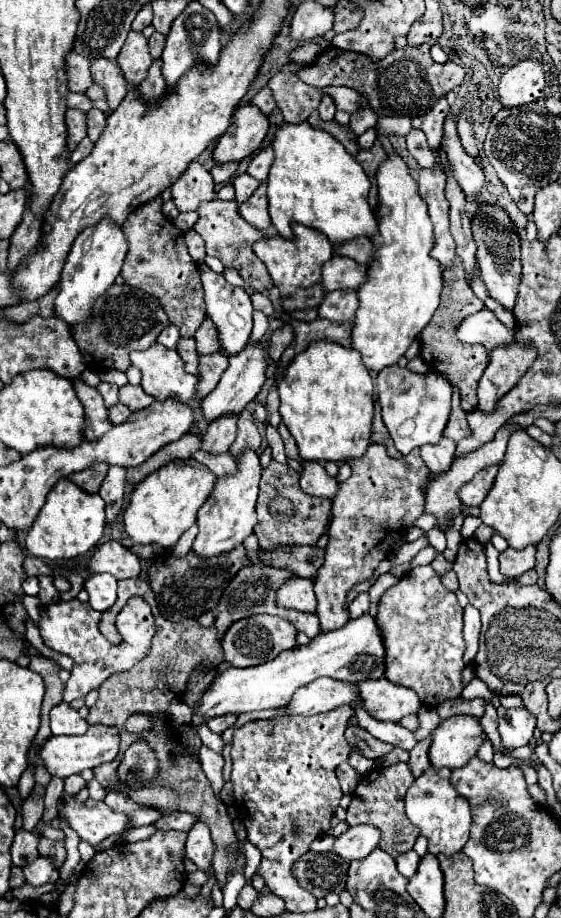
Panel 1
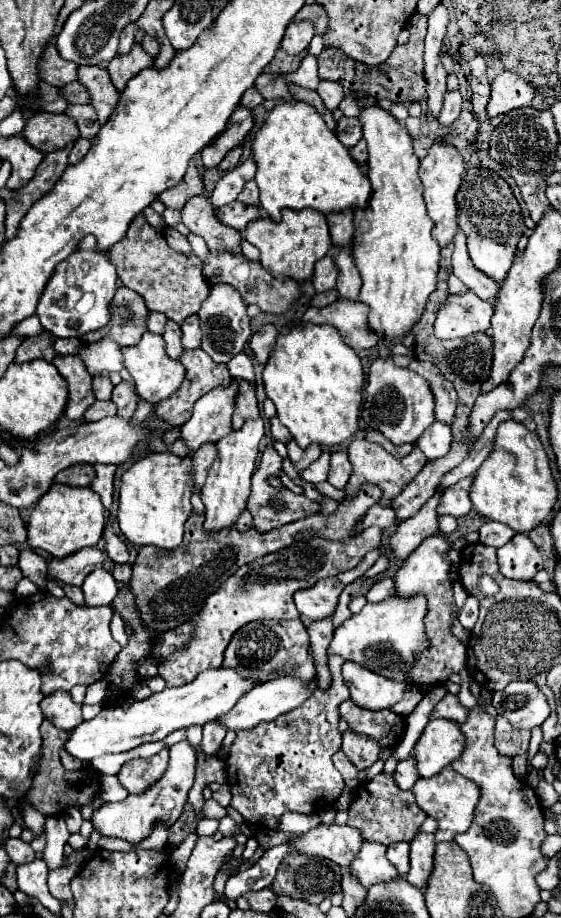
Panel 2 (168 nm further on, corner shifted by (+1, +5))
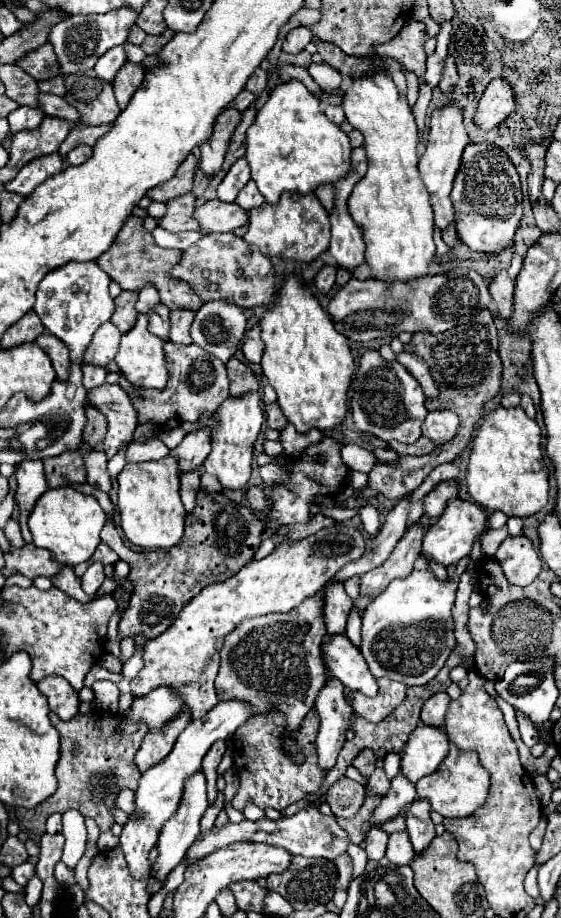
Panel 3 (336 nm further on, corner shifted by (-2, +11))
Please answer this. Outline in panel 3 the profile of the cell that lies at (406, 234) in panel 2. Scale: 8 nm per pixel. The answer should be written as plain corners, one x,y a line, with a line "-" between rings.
376,73
372,77
354,79
352,87
344,91
342,107
350,125
362,131
364,147
356,147
352,151
354,173
336,185
338,209
334,209
330,215
332,241
328,251
336,259
338,267
354,273
354,269
364,263
366,243
366,263
372,269
372,279
384,281
386,287
394,285
396,281
408,283
412,279
426,277
430,273
430,265
436,259
436,223
430,205
430,193
418,177
420,139
410,105
404,97
400,97
388,73

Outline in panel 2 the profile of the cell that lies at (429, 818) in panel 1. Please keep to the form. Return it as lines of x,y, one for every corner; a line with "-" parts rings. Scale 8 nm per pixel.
445,767
443,773
429,777
429,779
417,779
413,787
413,795
417,799
417,805
433,819
439,821
439,831
435,833
435,841
453,841
455,835
465,833
473,821
473,811
479,801
479,785
457,771
453,767

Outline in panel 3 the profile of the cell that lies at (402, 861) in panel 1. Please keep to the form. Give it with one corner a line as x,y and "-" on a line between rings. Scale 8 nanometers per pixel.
406,831
402,833
392,833
390,841
388,841
388,849
386,849
386,857
396,863
396,865
410,865
412,859
416,857
410,837

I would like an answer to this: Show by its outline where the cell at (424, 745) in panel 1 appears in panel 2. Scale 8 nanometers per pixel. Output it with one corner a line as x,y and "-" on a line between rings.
405,759
405,761
399,761
397,763
397,769
393,773
393,779
397,783
399,789
403,791
411,791
411,787
415,785
415,781
419,779
417,775
417,769
415,769
415,759

